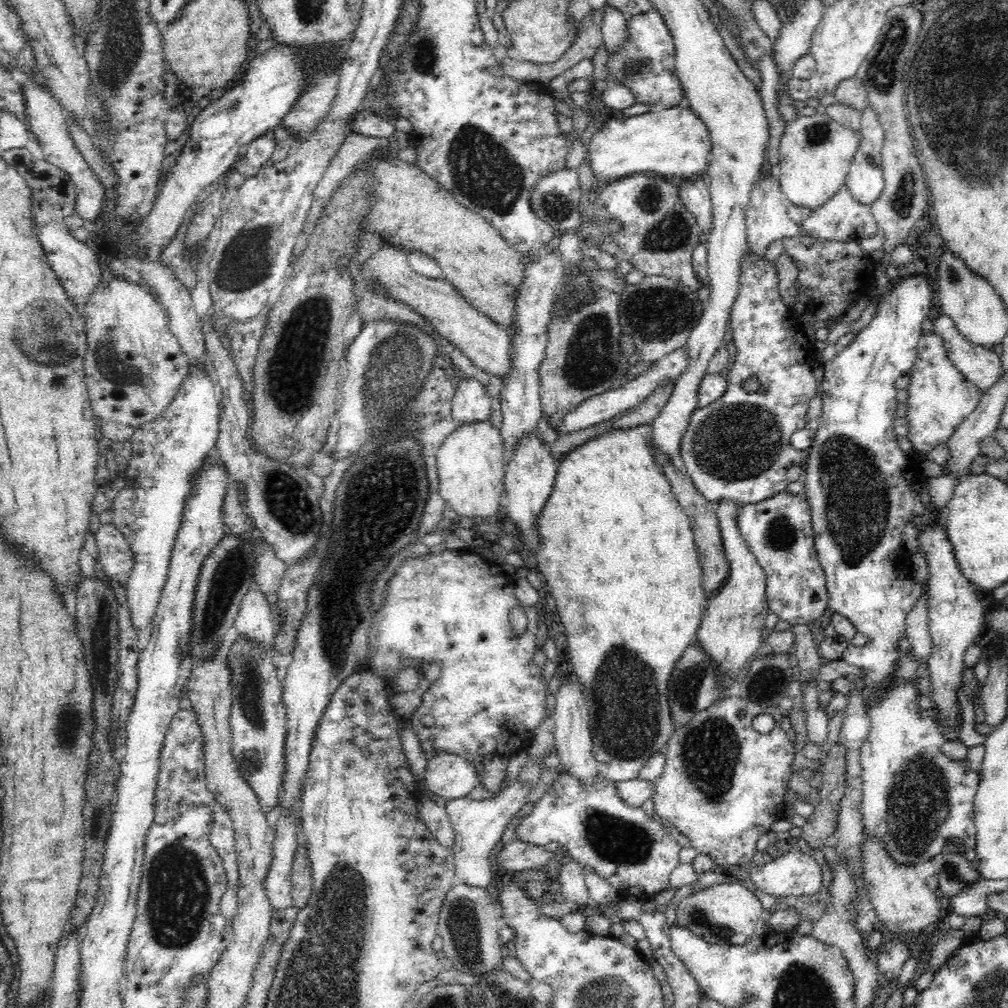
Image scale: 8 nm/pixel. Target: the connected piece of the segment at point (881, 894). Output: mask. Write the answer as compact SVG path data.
M865 835L862 846L862 877L868 887L870 903L876 910L879 925L886 937L900 934L922 934L926 928L942 919L942 904L938 892L926 885L926 879L935 873L935 866L928 860L922 864L898 864L890 859L884 845L876 835Z

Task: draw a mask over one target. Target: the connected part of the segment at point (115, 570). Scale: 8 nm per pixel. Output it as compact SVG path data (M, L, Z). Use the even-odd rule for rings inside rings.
M113 522L100 525L95 534L99 562L108 579L127 586L134 568L134 553Z

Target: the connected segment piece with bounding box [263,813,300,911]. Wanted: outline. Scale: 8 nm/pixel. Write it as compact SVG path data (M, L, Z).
M283 814L277 820L276 837L273 843L273 857L269 866L264 886L272 909L287 910L293 906L291 872L294 853L300 846L297 840L294 815Z

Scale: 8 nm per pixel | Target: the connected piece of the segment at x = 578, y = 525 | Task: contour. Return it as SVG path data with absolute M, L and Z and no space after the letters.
M642 424L628 429L613 429L597 438L588 440L585 444L570 450L558 462L558 474L544 510L538 516L538 535L540 542L534 552L537 565L545 578L545 590L554 597L560 622L566 628L568 641L567 654L572 662L581 691L588 703L589 723L592 729L594 759L602 776L614 783L639 779L644 763L654 754L664 750L666 742L672 736L674 721L666 692L668 680L674 672L676 662L684 654L684 650L692 644L698 634L702 622L702 612L707 603L706 591L703 587L703 571L700 557L693 537L693 530L688 515L679 505L671 484L661 471L661 465L653 457L654 432L649 424Z

